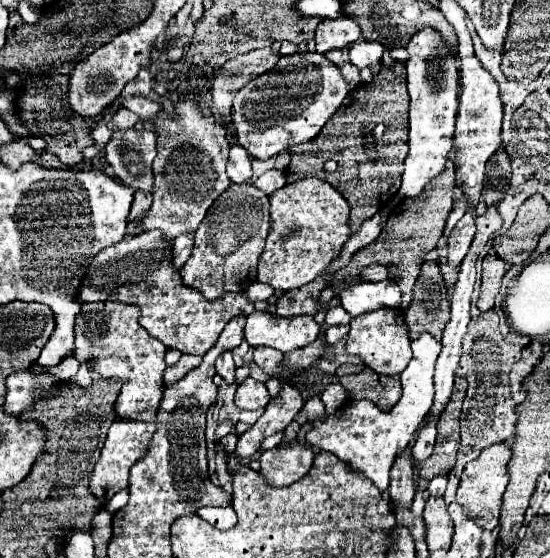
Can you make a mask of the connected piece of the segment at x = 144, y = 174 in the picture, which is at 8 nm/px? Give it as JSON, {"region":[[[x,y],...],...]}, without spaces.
{"region":[[[127,129],[127,131],[115,131],[113,139],[105,147],[105,159],[115,169],[115,177],[121,179],[125,185],[133,187],[135,191],[147,191],[153,193],[153,171],[151,163],[155,159],[155,133],[149,129]]]}

